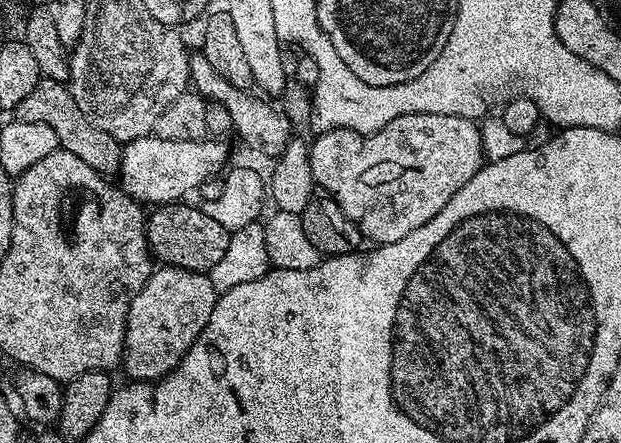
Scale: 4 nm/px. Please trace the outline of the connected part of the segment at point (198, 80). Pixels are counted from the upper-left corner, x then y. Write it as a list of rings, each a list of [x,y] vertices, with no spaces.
[[[200,50],[194,51],[189,57],[189,83],[192,91],[205,97],[206,101],[223,106],[223,110],[227,110],[227,114],[231,116],[235,136],[238,136],[251,151],[275,158],[289,145],[295,128],[281,112],[280,107],[273,105],[272,108],[268,99],[260,95],[252,96],[252,91],[239,86],[231,86],[227,78],[222,78],[220,74],[215,74],[215,70],[211,70],[211,62],[207,62],[204,52]]]

